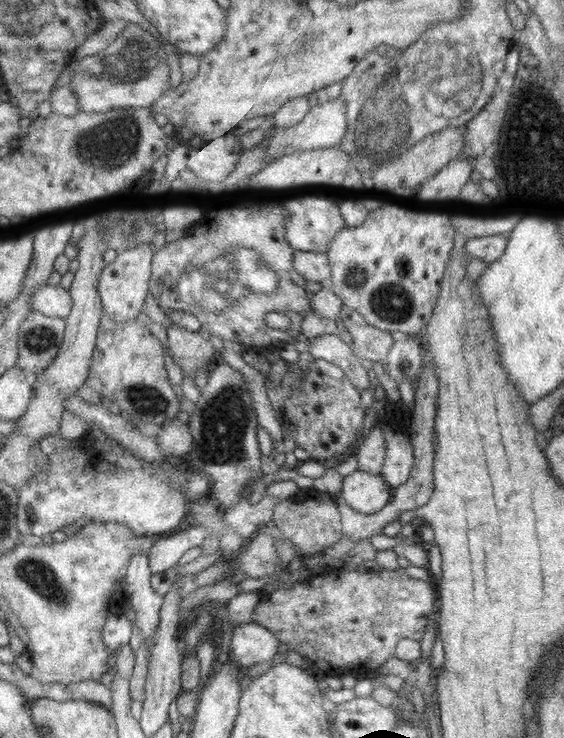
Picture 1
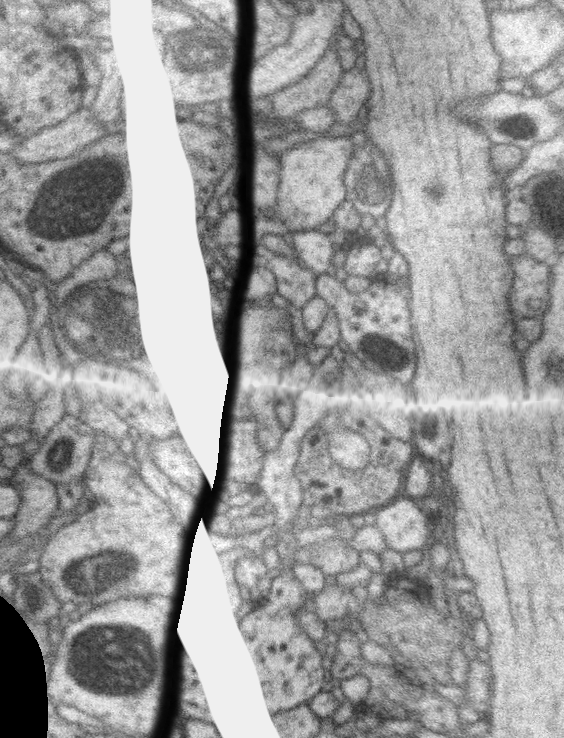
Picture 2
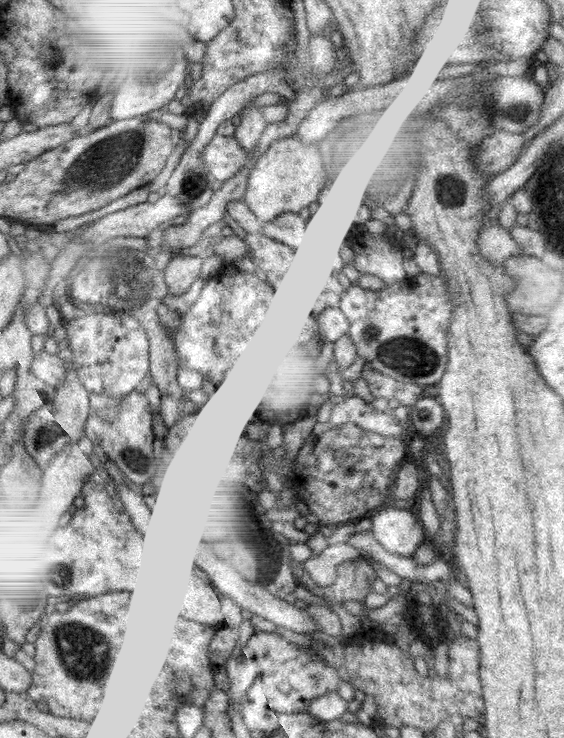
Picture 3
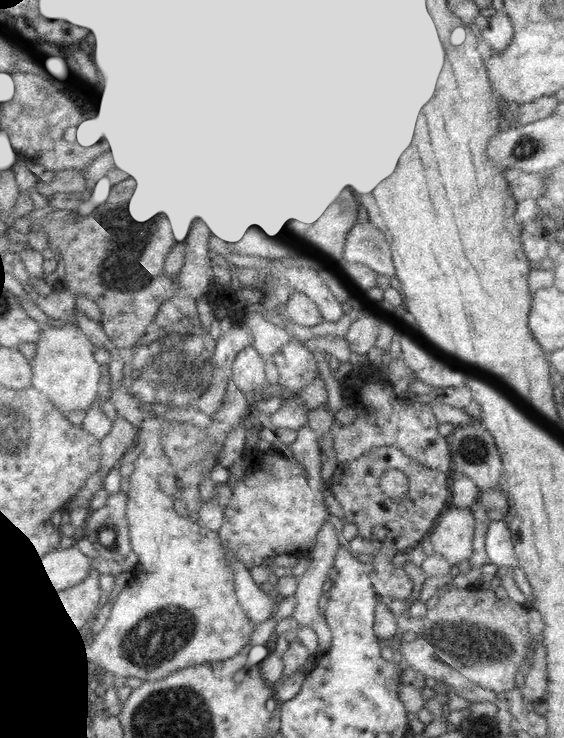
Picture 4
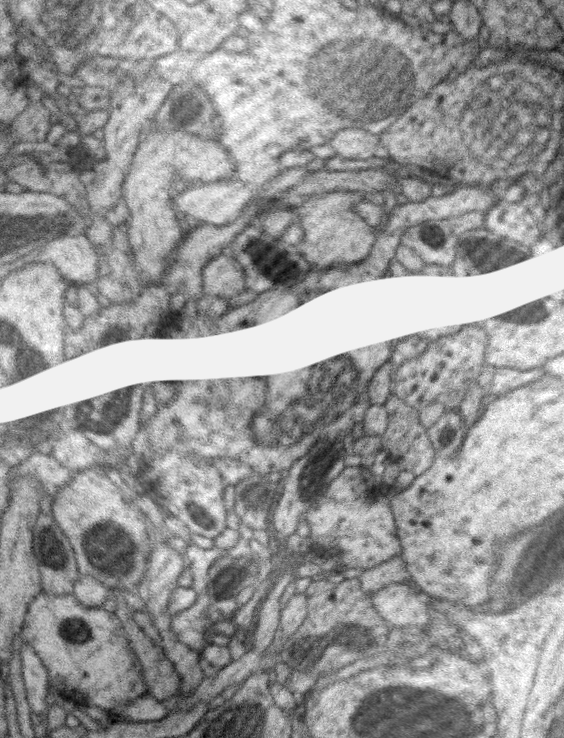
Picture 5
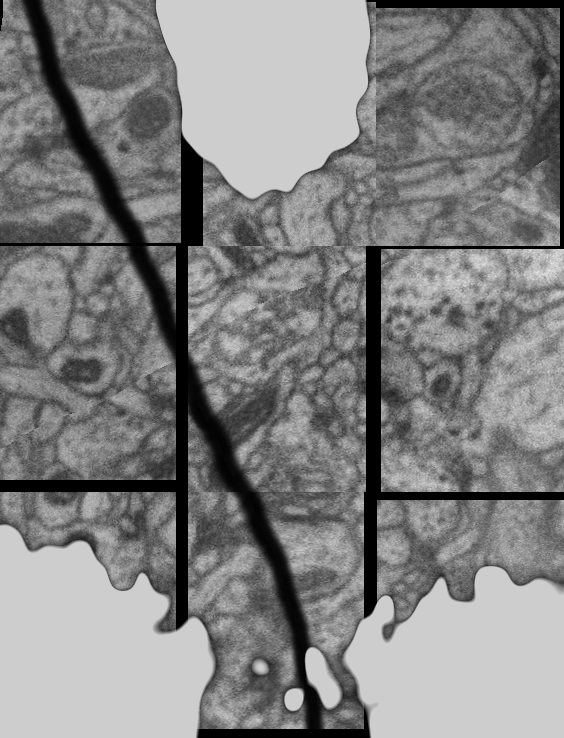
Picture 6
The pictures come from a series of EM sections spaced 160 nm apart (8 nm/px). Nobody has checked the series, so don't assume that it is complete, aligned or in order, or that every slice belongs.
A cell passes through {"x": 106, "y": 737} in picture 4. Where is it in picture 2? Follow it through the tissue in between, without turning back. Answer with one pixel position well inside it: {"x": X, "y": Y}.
{"x": 34, "y": 599}

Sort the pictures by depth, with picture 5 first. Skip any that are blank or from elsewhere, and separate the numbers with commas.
5, 6, 1, 3, 2, 4

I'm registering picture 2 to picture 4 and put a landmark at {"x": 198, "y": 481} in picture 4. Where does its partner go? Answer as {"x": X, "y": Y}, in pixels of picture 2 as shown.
{"x": 151, "y": 428}

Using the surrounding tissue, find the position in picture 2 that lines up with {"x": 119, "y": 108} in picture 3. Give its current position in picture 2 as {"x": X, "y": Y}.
{"x": 106, "y": 120}

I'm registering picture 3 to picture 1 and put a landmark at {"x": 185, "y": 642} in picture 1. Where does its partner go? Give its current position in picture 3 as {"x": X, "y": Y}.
{"x": 263, "y": 729}

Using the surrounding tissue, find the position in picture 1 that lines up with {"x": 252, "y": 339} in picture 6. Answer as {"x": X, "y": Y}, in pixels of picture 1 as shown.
{"x": 210, "y": 291}

